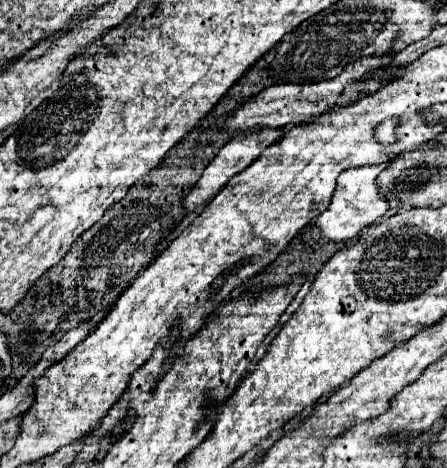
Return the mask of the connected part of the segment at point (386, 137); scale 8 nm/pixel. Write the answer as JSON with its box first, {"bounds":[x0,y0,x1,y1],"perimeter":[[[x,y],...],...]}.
{"bounds":[376,120,396,146],"perimeter":[[[384,120],[384,124],[376,126],[376,140],[380,140],[380,144],[390,146],[396,142],[396,120]]]}

